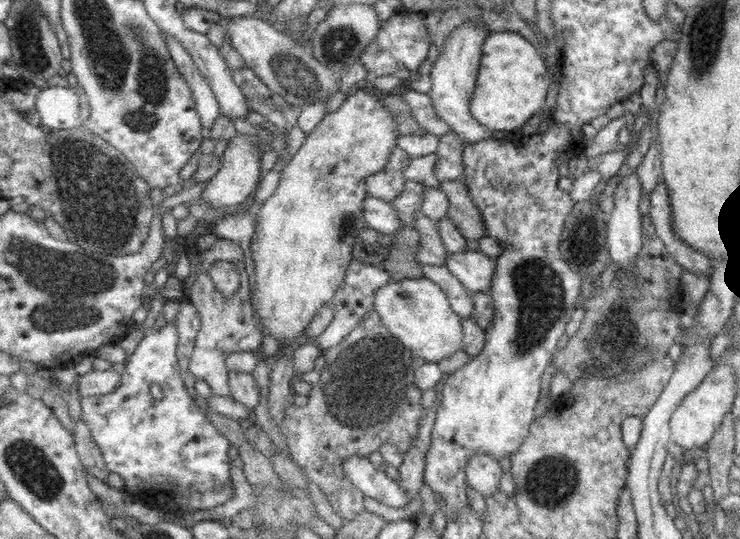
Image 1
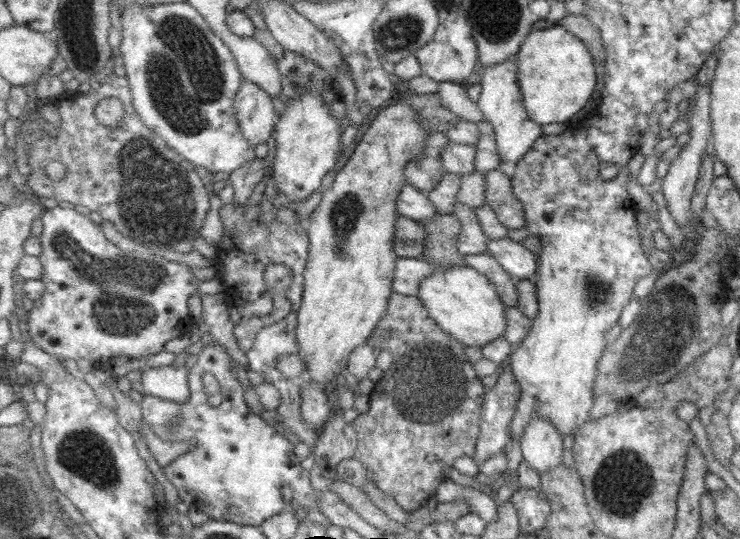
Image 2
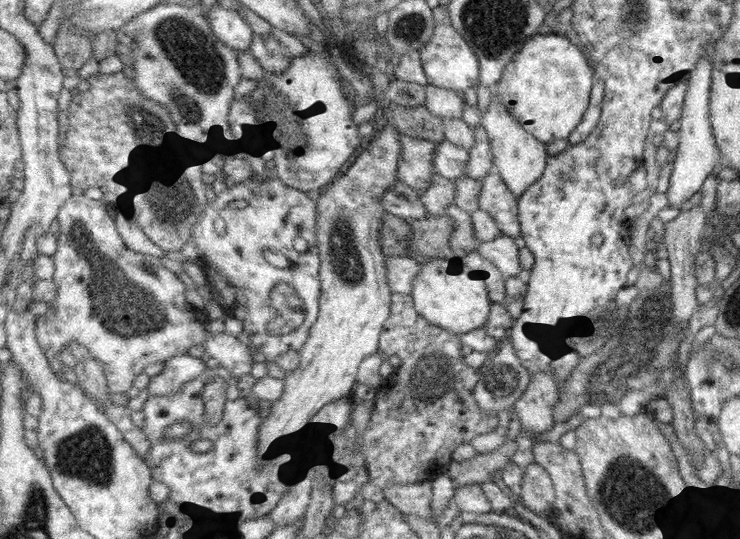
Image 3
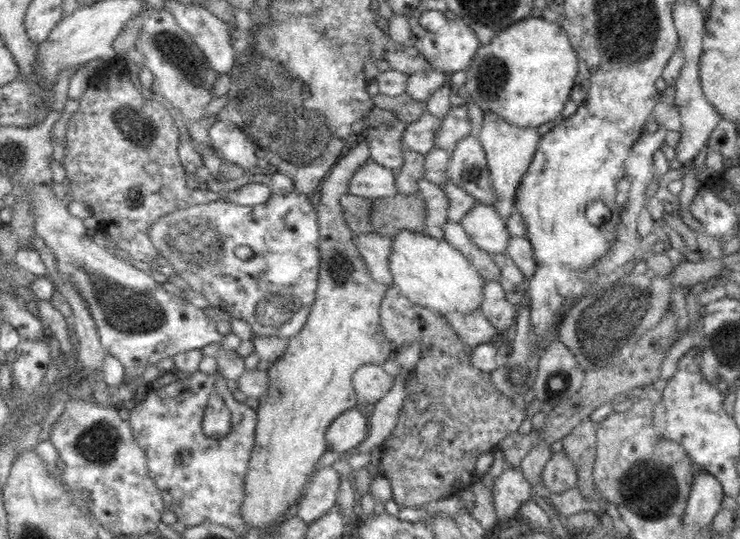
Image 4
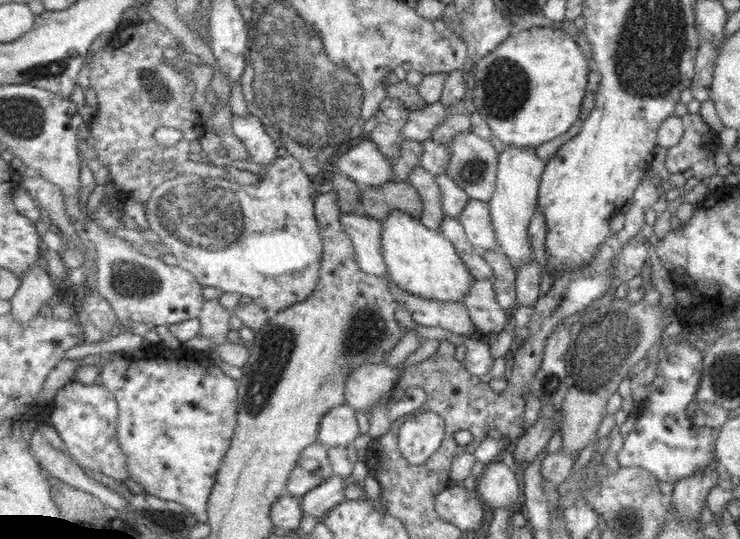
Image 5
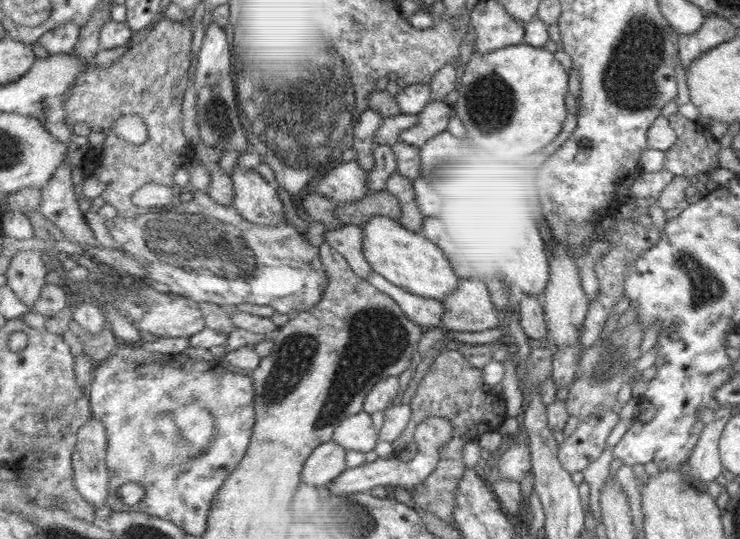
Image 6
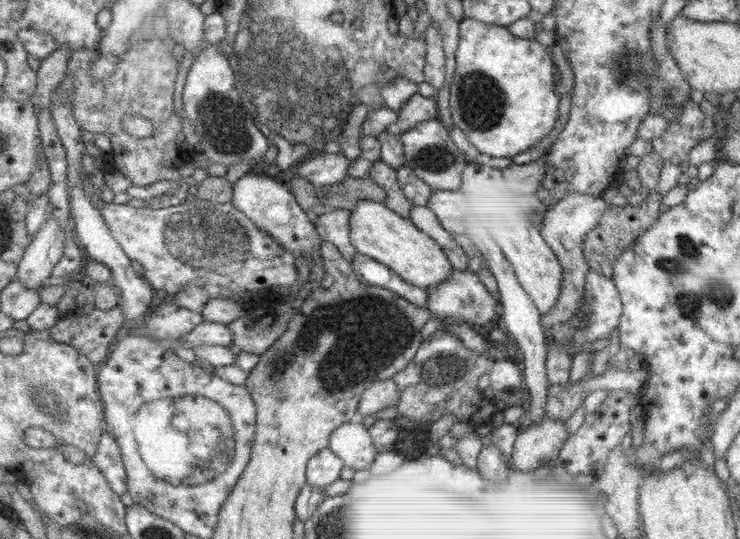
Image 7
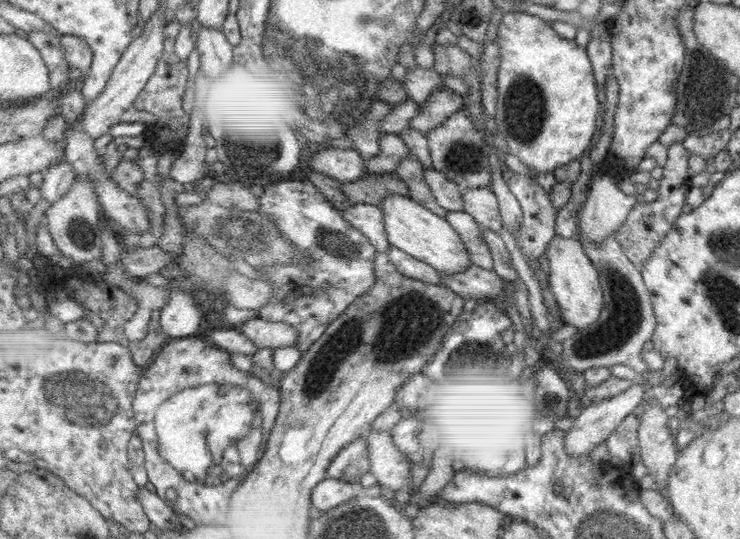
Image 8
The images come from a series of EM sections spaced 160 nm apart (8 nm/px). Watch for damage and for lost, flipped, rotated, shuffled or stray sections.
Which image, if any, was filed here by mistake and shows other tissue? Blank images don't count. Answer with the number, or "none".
none

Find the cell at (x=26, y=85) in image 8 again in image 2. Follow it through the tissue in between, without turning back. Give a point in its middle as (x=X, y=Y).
(x=22, y=54)

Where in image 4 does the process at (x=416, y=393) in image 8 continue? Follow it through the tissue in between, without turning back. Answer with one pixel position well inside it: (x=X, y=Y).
(x=373, y=382)

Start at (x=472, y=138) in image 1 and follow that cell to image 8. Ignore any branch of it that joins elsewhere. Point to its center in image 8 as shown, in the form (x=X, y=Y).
(x=574, y=284)

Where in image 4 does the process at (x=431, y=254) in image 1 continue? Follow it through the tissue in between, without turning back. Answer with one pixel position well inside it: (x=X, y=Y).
(x=437, y=200)

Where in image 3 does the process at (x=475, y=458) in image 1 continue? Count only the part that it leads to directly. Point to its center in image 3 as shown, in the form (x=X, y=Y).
(x=533, y=409)

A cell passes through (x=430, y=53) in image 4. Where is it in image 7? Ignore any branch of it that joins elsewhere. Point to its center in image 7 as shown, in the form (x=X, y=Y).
(x=480, y=0)

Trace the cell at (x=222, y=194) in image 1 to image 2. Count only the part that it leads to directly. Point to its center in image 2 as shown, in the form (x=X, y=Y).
(x=309, y=140)

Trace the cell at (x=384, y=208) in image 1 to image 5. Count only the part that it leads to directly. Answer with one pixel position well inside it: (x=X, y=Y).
(x=366, y=164)

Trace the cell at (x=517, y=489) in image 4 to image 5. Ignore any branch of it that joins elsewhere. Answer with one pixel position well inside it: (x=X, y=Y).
(x=498, y=486)

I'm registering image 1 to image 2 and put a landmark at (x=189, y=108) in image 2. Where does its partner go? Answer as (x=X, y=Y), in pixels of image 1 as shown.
(x=138, y=104)

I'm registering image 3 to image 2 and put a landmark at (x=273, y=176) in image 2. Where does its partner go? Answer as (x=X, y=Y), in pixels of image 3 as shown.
(x=269, y=175)

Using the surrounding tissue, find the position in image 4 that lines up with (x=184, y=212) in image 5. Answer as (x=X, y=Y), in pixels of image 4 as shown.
(x=178, y=238)

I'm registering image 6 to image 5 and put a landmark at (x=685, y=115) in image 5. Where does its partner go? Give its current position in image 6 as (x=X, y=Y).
(x=675, y=123)

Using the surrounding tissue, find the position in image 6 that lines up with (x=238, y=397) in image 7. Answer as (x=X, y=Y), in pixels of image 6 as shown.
(x=249, y=390)

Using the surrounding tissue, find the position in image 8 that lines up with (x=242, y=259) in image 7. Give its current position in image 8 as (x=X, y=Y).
(x=281, y=255)

